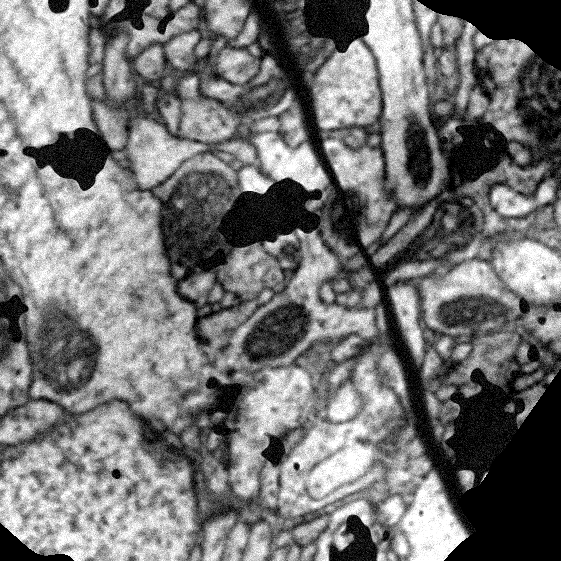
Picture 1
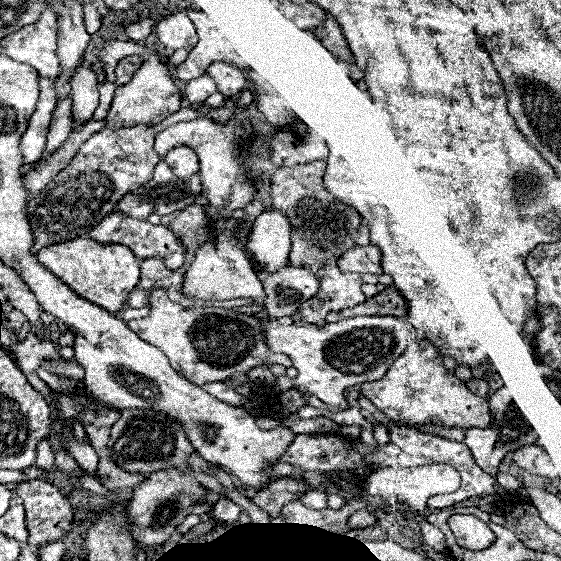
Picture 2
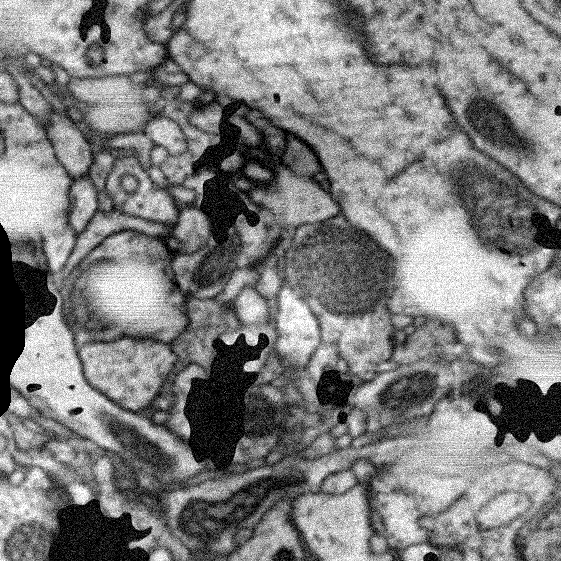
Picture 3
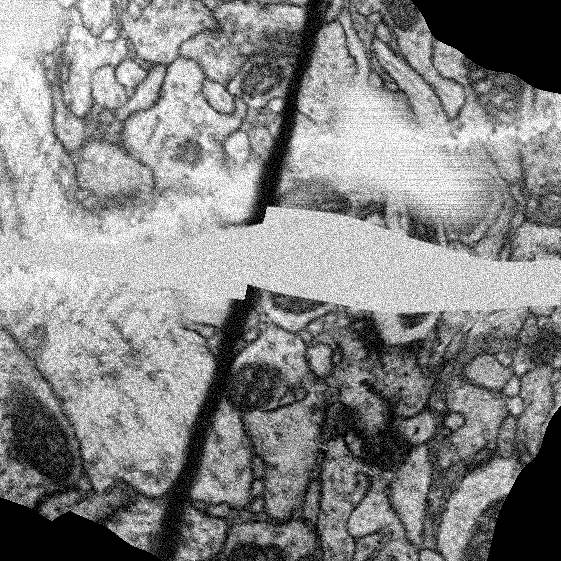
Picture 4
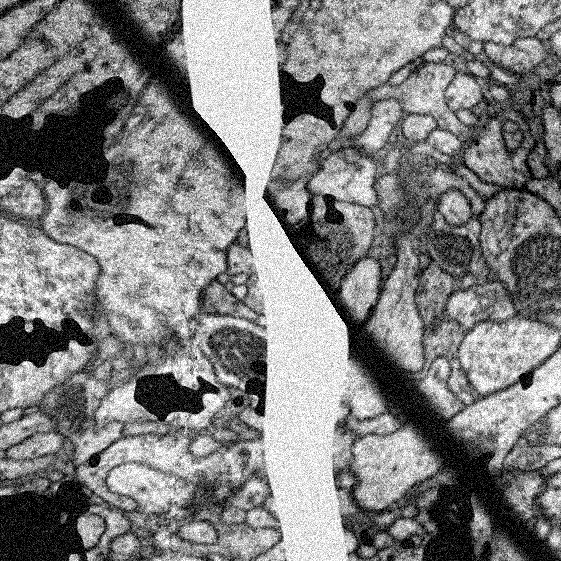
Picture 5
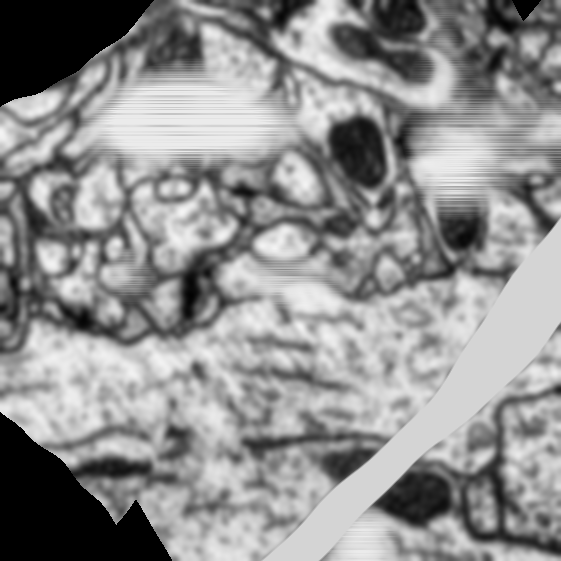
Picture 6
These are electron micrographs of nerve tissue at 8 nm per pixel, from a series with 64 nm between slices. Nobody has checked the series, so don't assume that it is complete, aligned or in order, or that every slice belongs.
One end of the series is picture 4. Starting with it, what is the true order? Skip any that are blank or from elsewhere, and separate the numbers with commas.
4, 6, 2, 5, 1, 3

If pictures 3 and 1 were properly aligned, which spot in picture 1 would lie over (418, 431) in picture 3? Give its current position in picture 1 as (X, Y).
(305, 361)

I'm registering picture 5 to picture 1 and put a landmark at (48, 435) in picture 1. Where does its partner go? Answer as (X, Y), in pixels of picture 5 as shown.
(16, 223)

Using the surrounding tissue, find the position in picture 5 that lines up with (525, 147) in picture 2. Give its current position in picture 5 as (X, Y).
(118, 149)

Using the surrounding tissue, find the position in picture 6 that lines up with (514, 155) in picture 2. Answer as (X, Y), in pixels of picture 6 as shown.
(378, 417)

